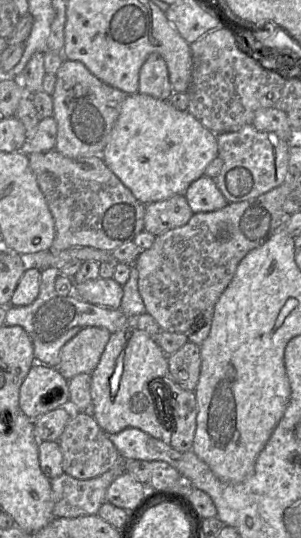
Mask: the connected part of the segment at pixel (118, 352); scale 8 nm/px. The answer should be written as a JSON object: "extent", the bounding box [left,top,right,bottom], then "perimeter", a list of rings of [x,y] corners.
{"extent":[90,323,171,444],"perimeter":[[[133,323],[128,324],[126,327],[124,327],[122,330],[117,331],[115,333],[112,333],[109,341],[101,355],[101,358],[99,360],[99,363],[95,370],[91,373],[91,398],[92,398],[92,404],[90,407],[90,413],[96,420],[97,424],[99,427],[106,433],[106,434],[114,434],[114,433],[119,433],[122,430],[126,428],[137,428],[140,429],[149,435],[151,435],[154,438],[163,440],[164,442],[169,444],[169,440],[171,438],[171,430],[167,431],[165,428],[163,428],[163,425],[158,421],[158,419],[161,417],[161,409],[160,410],[155,410],[153,407],[153,399],[154,397],[158,394],[158,391],[162,389],[164,390],[163,387],[160,385],[154,385],[152,384],[150,393],[152,392],[152,389],[155,391],[155,395],[151,396],[149,393],[149,382],[155,378],[161,378],[163,380],[164,377],[168,375],[168,361],[167,361],[167,355],[163,352],[163,350],[159,347],[159,345],[144,331],[139,330],[136,326],[134,326]]]}

